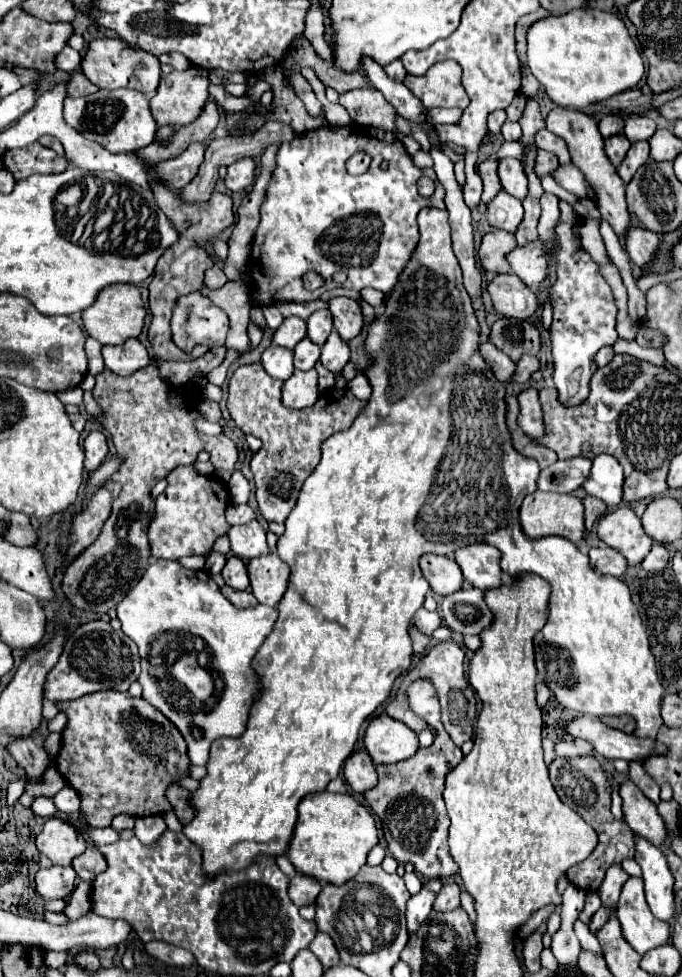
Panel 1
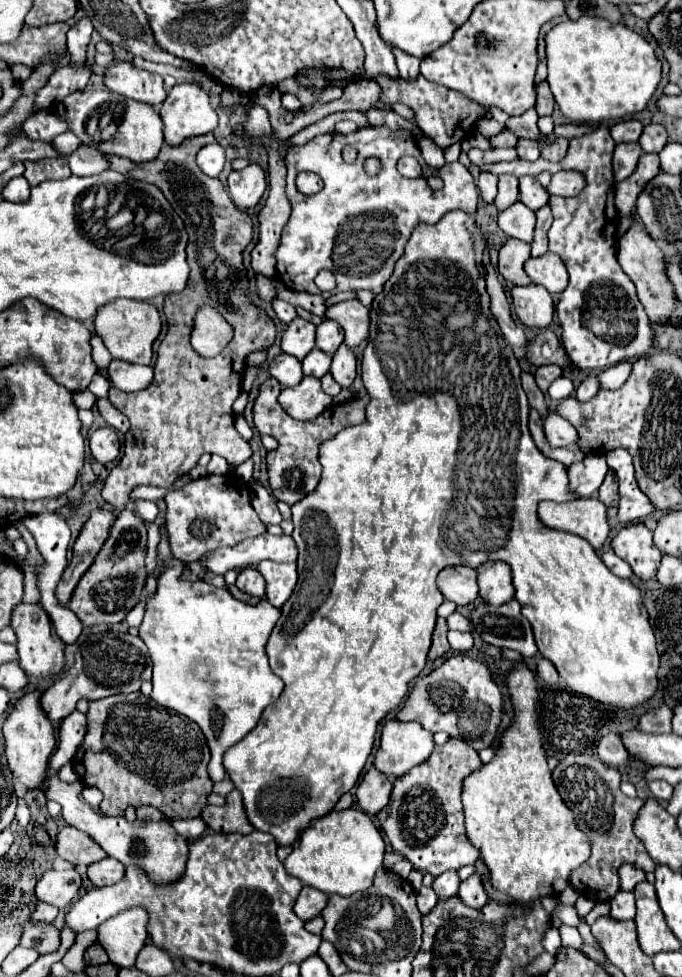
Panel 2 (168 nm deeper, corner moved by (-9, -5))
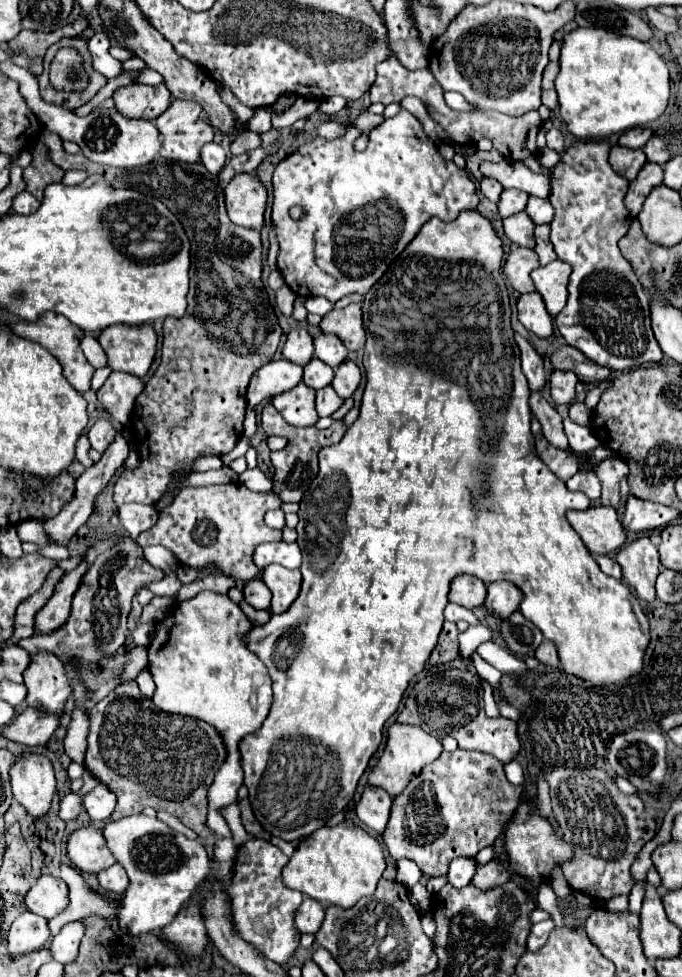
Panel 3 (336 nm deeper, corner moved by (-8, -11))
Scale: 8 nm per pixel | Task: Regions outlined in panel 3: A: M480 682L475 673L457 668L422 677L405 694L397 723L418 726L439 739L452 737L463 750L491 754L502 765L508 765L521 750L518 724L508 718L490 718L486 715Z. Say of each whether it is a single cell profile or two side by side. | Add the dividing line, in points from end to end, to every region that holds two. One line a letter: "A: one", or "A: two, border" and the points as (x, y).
A: one

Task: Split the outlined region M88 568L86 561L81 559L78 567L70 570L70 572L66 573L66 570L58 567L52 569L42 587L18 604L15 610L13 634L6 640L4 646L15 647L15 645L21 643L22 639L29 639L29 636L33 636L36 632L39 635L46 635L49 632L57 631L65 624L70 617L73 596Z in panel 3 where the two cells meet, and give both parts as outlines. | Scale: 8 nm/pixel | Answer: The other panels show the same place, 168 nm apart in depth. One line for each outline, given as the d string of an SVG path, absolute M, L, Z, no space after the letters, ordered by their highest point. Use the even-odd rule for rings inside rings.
M81 559L77 568L67 572L57 584L54 595L37 612L34 629L39 635L57 631L70 617L73 596L80 586L82 576L88 571L85 560Z
M55 567L49 573L46 581L43 582L42 587L18 604L15 610L13 634L6 640L5 647L15 647L15 645L21 643L22 639L29 639L29 636L36 633L34 623L37 612L54 595L57 584L61 583L61 579L65 574L66 570Z

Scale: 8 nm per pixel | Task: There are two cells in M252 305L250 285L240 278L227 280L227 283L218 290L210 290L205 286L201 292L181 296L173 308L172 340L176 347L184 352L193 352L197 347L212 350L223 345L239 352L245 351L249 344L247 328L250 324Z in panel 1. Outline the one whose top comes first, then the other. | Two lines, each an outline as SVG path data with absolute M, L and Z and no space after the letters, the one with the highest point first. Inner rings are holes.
M237 278L227 280L227 283L218 290L210 290L205 286L201 292L228 315L229 331L225 339L225 347L239 352L248 349L247 328L253 305L250 285Z
M192 292L178 298L173 308L171 318L172 340L176 347L184 352L193 352L197 347L205 347L210 350L225 345L225 339L229 331L228 315L223 309L216 306L209 297L202 292Z

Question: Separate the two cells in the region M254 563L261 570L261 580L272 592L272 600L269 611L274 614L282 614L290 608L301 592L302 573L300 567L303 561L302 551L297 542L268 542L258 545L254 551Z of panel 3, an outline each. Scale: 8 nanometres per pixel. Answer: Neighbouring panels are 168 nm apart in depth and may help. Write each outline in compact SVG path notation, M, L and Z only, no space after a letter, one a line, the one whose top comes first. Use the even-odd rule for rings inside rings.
M268 542L258 545L254 551L254 563L262 571L269 564L279 564L288 569L299 569L303 558L297 542Z
M269 564L260 573L261 580L272 592L269 611L282 614L290 608L301 592L300 569L288 569L279 564Z

